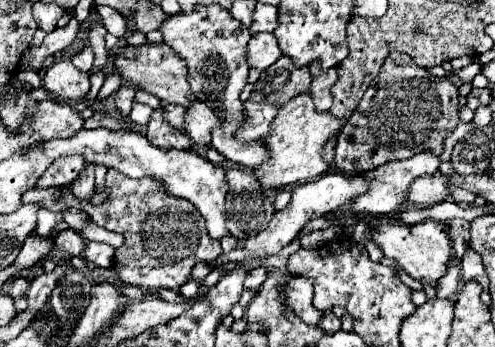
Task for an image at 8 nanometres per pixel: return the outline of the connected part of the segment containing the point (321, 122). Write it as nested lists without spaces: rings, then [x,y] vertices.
[[[308,92],[298,94],[294,100],[284,104],[282,112],[278,112],[278,120],[274,120],[270,136],[266,136],[266,142],[270,144],[270,160],[254,170],[262,188],[284,188],[296,182],[310,182],[324,176],[330,170],[328,162],[324,160],[326,142],[338,136],[344,124],[344,118],[336,118],[330,112],[318,112]]]

